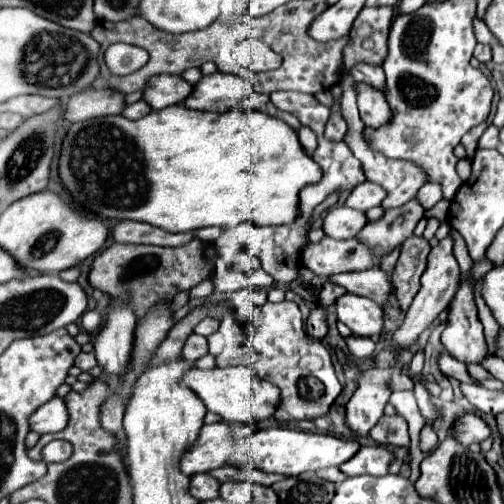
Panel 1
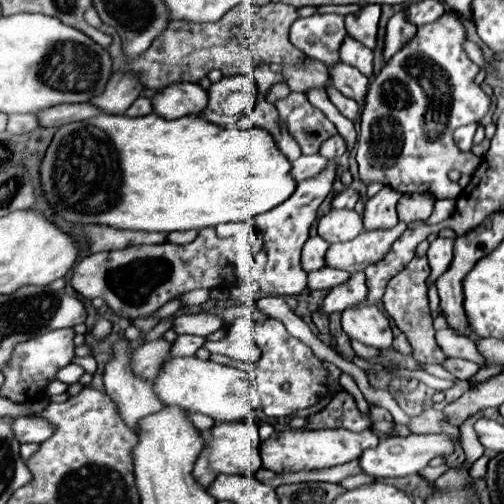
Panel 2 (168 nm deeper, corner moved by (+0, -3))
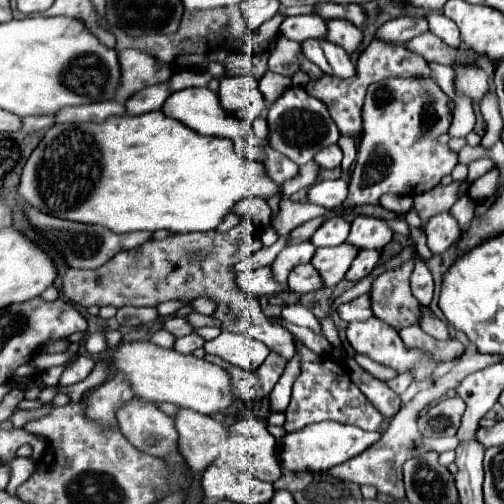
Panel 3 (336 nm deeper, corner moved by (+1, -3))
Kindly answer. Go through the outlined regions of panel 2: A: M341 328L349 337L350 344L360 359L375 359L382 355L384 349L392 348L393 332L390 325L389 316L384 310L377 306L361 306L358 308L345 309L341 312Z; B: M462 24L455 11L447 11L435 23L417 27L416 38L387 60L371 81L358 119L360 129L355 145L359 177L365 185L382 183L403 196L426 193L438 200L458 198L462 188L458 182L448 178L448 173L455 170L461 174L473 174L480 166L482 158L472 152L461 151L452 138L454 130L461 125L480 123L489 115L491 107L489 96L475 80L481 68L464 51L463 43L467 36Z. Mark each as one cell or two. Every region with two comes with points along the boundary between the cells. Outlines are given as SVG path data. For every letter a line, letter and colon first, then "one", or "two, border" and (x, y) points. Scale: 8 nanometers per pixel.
A: two, border (350, 340), (354, 338), (382, 350)
B: one

